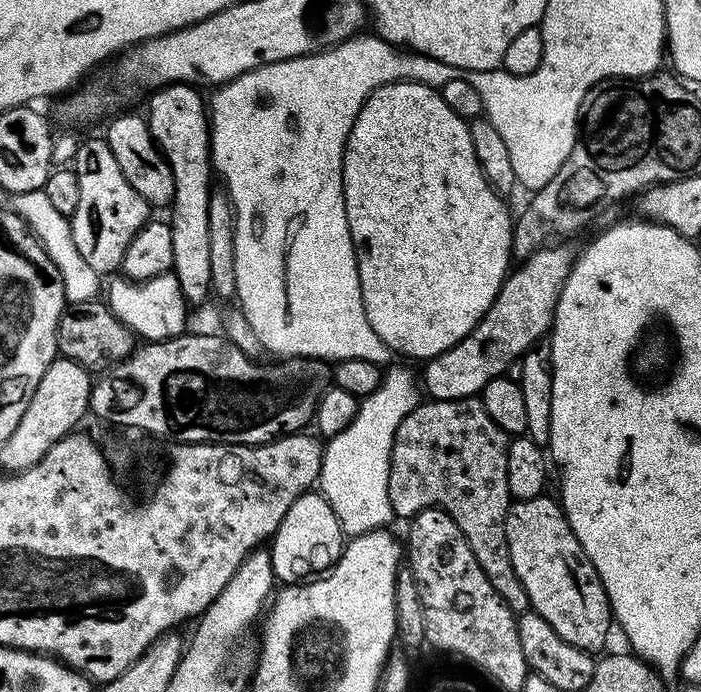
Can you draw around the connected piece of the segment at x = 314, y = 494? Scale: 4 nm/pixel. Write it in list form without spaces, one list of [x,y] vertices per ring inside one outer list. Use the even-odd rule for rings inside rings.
[[[316,490],[302,493],[290,510],[286,510],[282,522],[276,527],[276,535],[270,541],[272,569],[277,581],[300,582],[313,574],[327,572],[340,559],[345,543],[346,535],[324,496]]]

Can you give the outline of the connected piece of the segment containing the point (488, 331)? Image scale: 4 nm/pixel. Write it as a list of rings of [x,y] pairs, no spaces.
[[[544,246],[532,253],[523,261],[520,269],[513,271],[505,279],[504,285],[500,287],[499,294],[494,298],[490,310],[482,319],[476,323],[474,330],[466,334],[466,338],[459,340],[450,350],[433,356],[431,360],[423,365],[422,388],[431,399],[434,400],[466,400],[483,392],[484,387],[493,380],[495,376],[505,375],[508,367],[519,361],[528,349],[533,348],[544,337],[549,335],[552,320],[556,316],[556,303],[560,292],[564,289],[564,281],[572,270],[574,256],[571,256],[564,248],[552,248]]]

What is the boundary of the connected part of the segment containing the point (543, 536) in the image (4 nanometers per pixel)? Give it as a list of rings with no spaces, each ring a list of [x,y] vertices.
[[[545,494],[542,496],[535,496],[529,500],[512,500],[508,506],[508,513],[506,514],[506,522],[504,523],[504,533],[506,534],[506,542],[508,543],[508,549],[510,550],[510,562],[514,566],[514,574],[518,574],[518,578],[522,582],[522,586],[526,590],[528,595],[528,602],[531,611],[536,612],[549,626],[554,630],[554,634],[558,634],[573,648],[579,648],[581,652],[585,654],[591,654],[591,652],[599,653],[604,643],[608,640],[608,620],[610,624],[610,605],[608,602],[608,593],[605,592],[602,582],[600,581],[600,575],[594,570],[594,566],[590,562],[590,558],[582,550],[582,546],[578,542],[578,538],[574,534],[574,530],[570,526],[568,517],[564,515],[563,507],[555,499],[550,498],[551,495]]]

